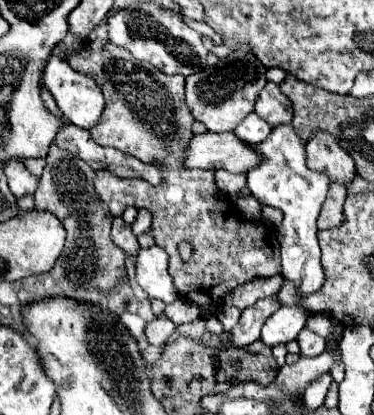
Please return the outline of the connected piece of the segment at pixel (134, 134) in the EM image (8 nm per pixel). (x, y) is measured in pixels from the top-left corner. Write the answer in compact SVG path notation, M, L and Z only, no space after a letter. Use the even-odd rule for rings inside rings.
M100 39L80 45L78 51L68 57L68 63L74 71L92 77L98 83L98 87L102 87L102 91L106 95L106 111L102 113L102 119L98 121L98 125L94 125L90 129L92 139L102 147L116 147L124 153L130 153L130 155L142 159L144 163L156 165L162 173L162 181L166 185L152 187L152 185L142 185L144 183L142 179L122 179L122 177L108 173L108 171L96 171L94 187L96 187L98 197L110 207L110 213L114 217L120 217L126 207L146 209L152 213L150 233L152 233L156 245L162 247L170 255L170 269L168 271L174 279L174 285L176 285L176 291L180 293L180 297L196 303L198 307L214 307L216 309L222 305L224 297L228 293L232 293L238 285L244 285L244 283L254 281L254 279L266 279L266 277L280 273L278 237L268 235L266 225L260 221L248 221L248 219L236 217L238 211L230 203L228 195L218 189L212 169L208 169L208 171L188 169L184 165L186 147L192 139L194 117L192 117L190 107L186 103L186 97L184 97L186 79L182 75L160 73L158 69L150 67L150 63L142 63L142 61L134 59L122 47L118 47L118 55L116 55L116 49L112 49L112 45L108 45L108 41L100 41ZM180 241L188 241L194 249L192 259L188 263L184 263L178 255L176 247Z

